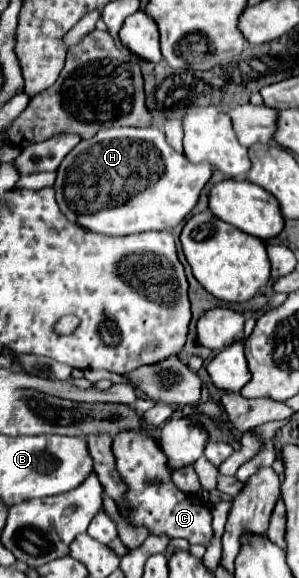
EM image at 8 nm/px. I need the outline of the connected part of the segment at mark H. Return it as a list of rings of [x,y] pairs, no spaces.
[[[108,127],[96,137],[78,143],[64,157],[56,173],[56,201],[70,223],[102,235],[132,235],[174,229],[198,203],[200,191],[212,175],[212,167],[208,163],[190,163],[170,147],[164,131],[156,127]]]

